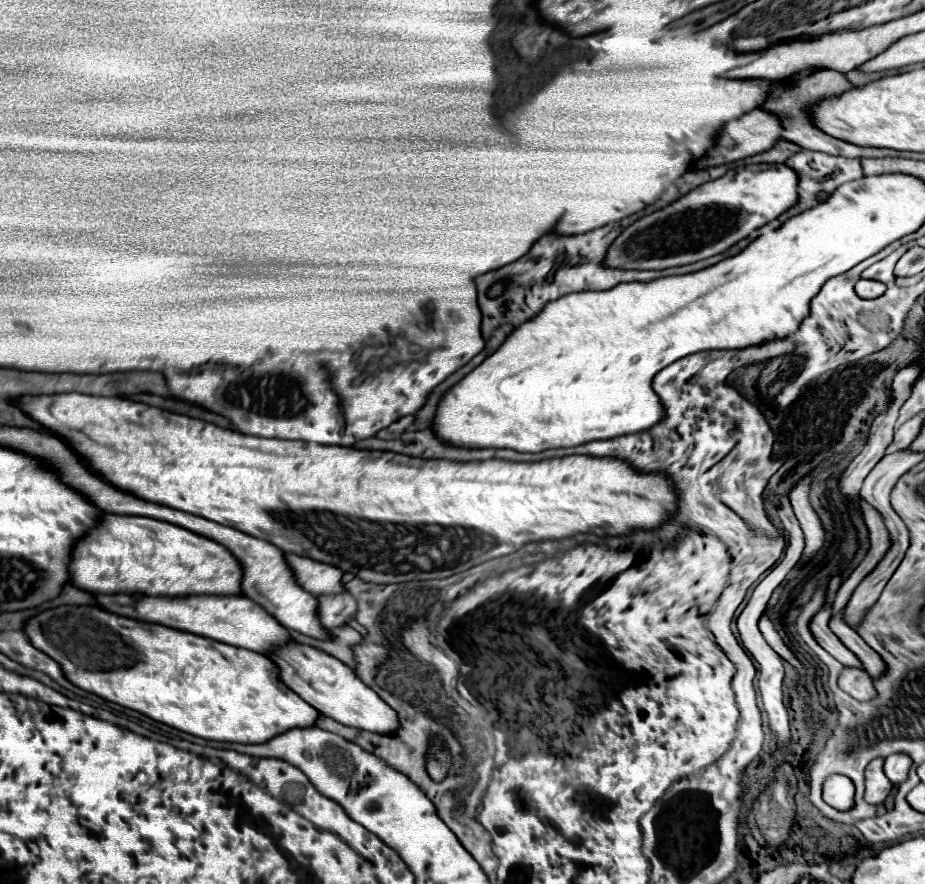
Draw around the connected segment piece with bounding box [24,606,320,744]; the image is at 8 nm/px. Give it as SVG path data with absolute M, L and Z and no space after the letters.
M60 606L32 618L24 632L38 650L62 666L66 678L78 688L204 740L264 744L290 728L316 726L314 720L320 716L282 682L278 666L268 656L206 640L204 636L190 636L190 632L162 628L162 624L142 624L142 620L118 616L96 606Z

